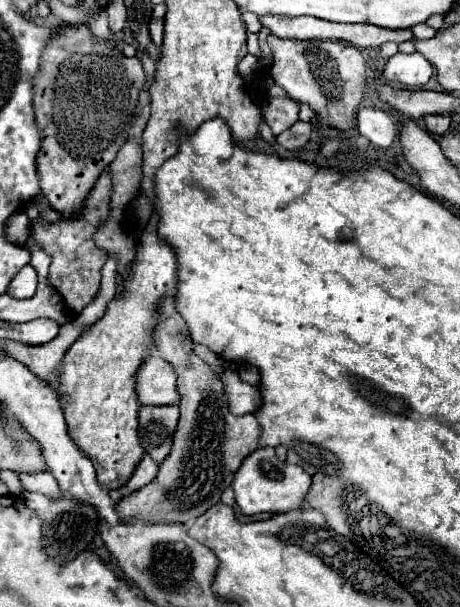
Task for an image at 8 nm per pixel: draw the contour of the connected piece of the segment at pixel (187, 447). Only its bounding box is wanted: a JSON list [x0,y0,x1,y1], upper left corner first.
[118,295,260,523]

